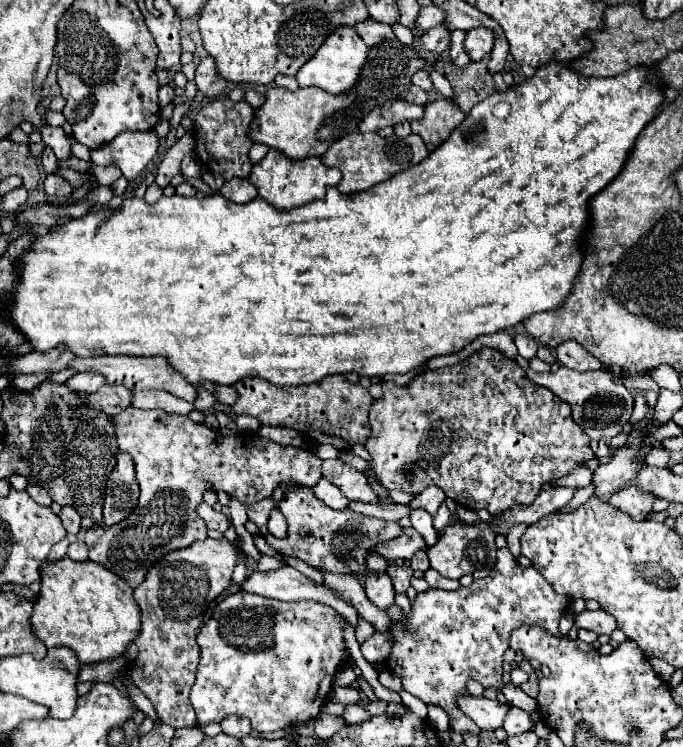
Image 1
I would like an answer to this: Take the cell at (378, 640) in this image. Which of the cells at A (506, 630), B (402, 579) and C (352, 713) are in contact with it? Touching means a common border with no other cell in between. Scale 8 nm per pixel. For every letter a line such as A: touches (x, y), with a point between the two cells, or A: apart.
A: touches (391, 647)
B: apart
C: apart

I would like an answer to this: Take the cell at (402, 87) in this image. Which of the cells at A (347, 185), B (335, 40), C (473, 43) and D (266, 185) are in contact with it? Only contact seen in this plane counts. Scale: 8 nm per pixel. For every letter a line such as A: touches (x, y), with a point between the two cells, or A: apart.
A: touches (339, 139)
B: touches (346, 90)
C: apart
D: touches (293, 158)

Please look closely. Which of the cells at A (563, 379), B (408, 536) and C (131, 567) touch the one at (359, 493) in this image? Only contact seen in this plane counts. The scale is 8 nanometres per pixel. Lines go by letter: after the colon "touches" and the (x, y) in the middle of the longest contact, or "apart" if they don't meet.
A: apart
B: apart
C: touches (320, 468)

